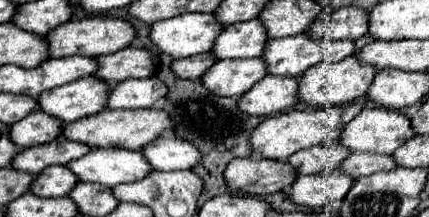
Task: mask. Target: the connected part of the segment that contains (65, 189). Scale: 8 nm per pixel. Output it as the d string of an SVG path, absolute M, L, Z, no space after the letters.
M48 166L36 176L30 192L42 198L58 198L66 196L76 182L76 176L66 166Z

